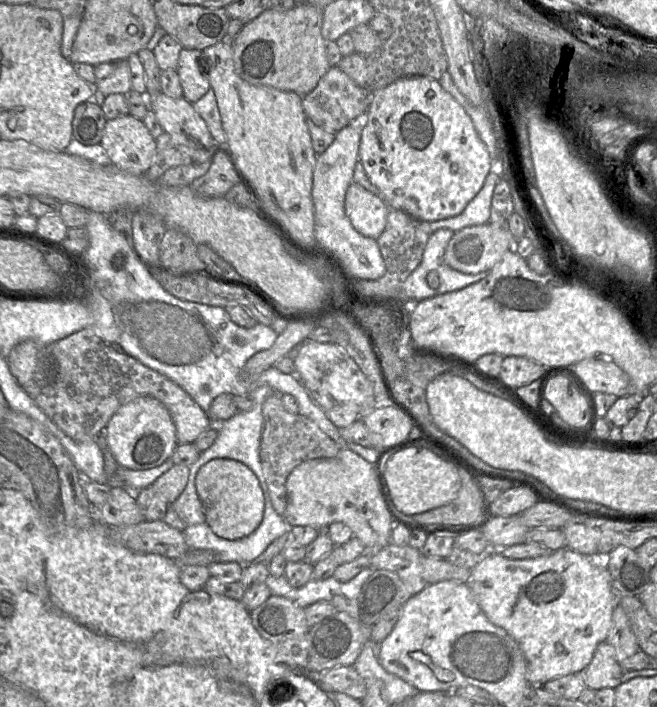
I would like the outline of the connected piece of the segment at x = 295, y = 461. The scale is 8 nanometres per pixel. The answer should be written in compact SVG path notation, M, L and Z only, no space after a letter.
M274 393L265 400L262 414L261 465L273 508L283 516L287 505L286 480L293 469L308 460L335 457L340 447L309 418L287 412L279 393Z

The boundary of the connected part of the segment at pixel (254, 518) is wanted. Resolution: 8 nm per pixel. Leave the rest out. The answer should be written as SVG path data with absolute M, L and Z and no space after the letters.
M228 458L210 460L197 473L196 490L203 504L206 523L220 538L245 538L261 524L265 505L263 491L257 476L245 464Z

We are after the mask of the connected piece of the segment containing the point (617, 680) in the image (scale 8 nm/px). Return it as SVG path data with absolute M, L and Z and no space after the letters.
M607 641L599 643L591 662L581 671L586 687L594 690L615 689L622 683L623 669L616 660L614 647Z

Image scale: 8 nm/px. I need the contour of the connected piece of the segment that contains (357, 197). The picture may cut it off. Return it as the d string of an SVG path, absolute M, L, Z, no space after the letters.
M352 182L345 195L345 213L354 229L377 240L385 229L389 207L375 195Z

